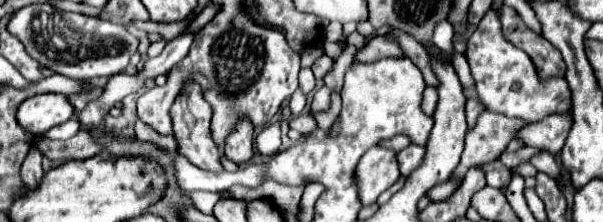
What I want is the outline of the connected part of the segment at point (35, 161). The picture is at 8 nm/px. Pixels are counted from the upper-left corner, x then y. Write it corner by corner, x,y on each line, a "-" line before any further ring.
33,145
33,147
29,149
29,153
27,153
27,157
25,157
23,165
21,165
21,179
23,179
23,183
25,183
25,185
35,187
35,185
41,181
41,175
43,175
41,159
43,159
41,151

